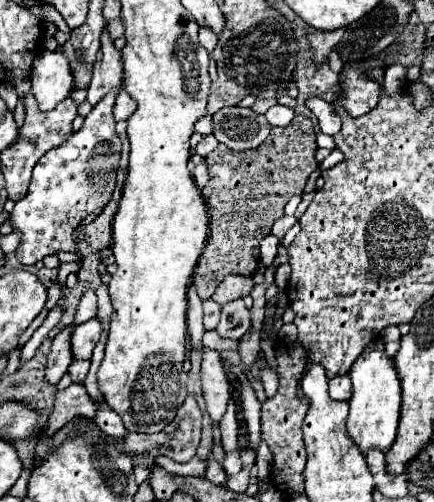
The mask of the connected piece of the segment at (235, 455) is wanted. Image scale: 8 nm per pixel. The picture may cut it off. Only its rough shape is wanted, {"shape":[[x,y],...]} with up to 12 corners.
{"shape":[[239,451],[226,454],[224,470],[234,476],[242,470]]}

